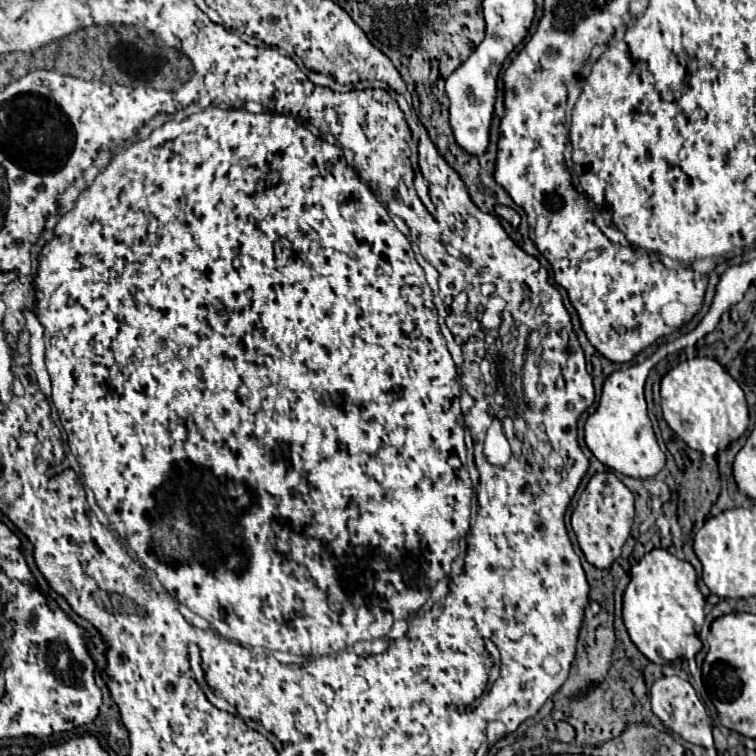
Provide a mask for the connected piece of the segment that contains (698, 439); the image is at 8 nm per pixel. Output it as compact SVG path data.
M711 358L677 364L661 380L661 408L669 428L693 450L715 456L735 442L749 426L749 408L741 386Z

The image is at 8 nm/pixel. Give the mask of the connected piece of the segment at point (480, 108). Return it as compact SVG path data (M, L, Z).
M471 54L467 62L463 62L451 76L447 96L451 100L449 106L449 124L455 136L455 142L471 156L481 156L489 144L489 126L495 102L495 86L497 74L501 70L505 58L489 58L483 54Z

